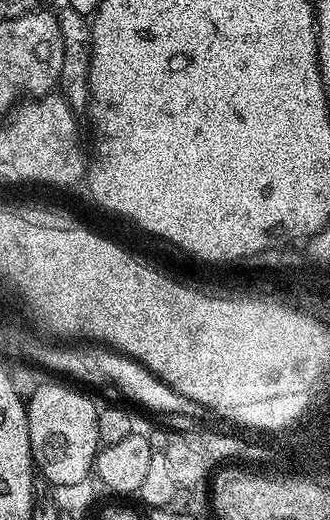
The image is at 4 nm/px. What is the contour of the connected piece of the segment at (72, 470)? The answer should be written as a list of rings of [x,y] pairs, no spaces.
[[[44,383],[38,388],[36,395],[26,401],[28,439],[34,464],[37,472],[41,476],[43,473],[54,487],[87,480],[95,472],[100,452],[99,406],[94,405],[92,398],[85,397],[81,388],[66,385]]]

